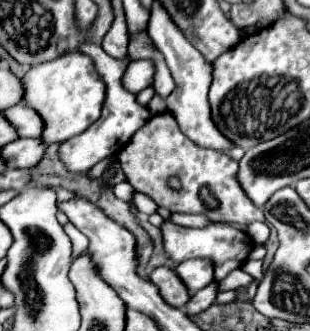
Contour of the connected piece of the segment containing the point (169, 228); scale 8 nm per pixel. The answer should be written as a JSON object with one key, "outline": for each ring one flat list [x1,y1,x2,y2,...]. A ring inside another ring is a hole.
{"outline":[[165,222,161,226,161,232,163,232,165,252,175,262,183,262,189,258,211,258,215,264,215,280,223,280,231,270,239,268,253,248,253,240,245,232,235,230,229,224,211,224,207,228,185,228,173,222]]}

